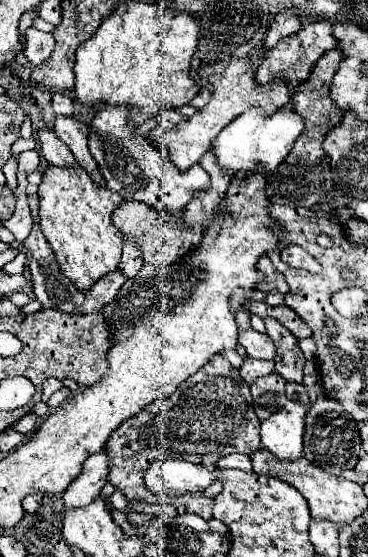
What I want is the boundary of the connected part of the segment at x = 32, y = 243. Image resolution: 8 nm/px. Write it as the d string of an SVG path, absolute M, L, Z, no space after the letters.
M29 195L29 207L31 207L31 215L33 215L33 229L25 241L25 247L31 251L31 263L29 263L29 269L31 269L31 279L33 279L33 295L35 299L43 305L43 309L57 309L61 313L73 313L73 315L81 315L81 313L93 313L93 311L101 311L105 305L109 305L117 291L121 289L121 285L125 283L125 275L115 269L111 271L111 275L105 275L103 279L99 279L89 291L81 293L73 287L73 283L61 275L57 263L55 263L55 257L51 253L51 247L49 243L45 241L41 229L39 229L39 197L37 195Z

